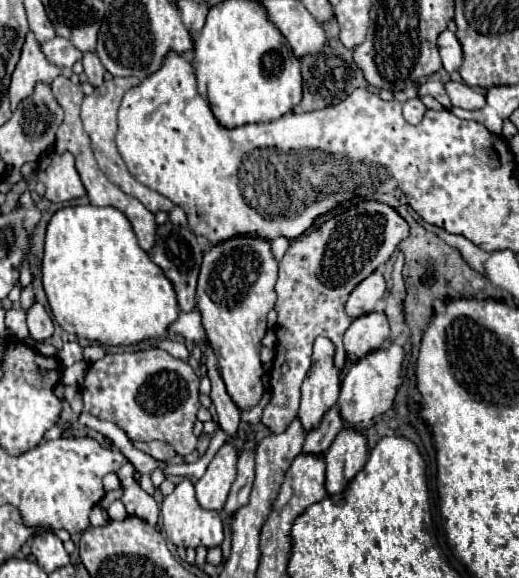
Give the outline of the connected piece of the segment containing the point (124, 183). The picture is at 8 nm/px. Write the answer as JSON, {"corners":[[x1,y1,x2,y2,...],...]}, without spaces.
{"corners":[[112,78,112,80,104,80,104,84,98,86,98,88,94,88,94,92,92,92,90,96,84,96,80,118,82,118,84,130,86,130,88,136,90,136,94,158,96,158,100,170,106,174,106,178,108,178,112,184,120,186,126,194,138,198,150,212,154,212,154,214,160,212,160,210,168,212,168,210,172,210,174,204,172,204,168,198,164,198,162,194,158,194,158,192,146,188,144,184,136,182,136,180,130,176,130,172,128,172,128,168,126,168,124,160,120,158,120,154,118,154,118,150,116,150,116,144,114,144,114,136,116,136,116,112,118,112,120,100,122,100,122,96,124,96,130,88,134,88,134,86,138,86,138,84,140,84,138,78]]}

